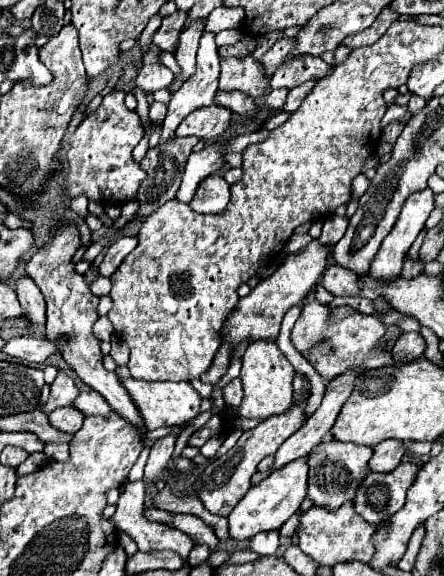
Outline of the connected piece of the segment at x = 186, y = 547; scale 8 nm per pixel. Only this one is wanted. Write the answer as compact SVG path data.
M128 481L122 489L120 489L120 501L116 505L116 513L112 515L112 523L116 529L128 533L140 551L144 553L150 553L150 551L164 551L164 549L170 549L170 551L176 551L180 553L182 557L188 557L190 549L192 549L192 539L178 531L178 529L168 529L168 525L162 525L162 523L154 523L154 521L148 521L144 515L144 483L142 481Z

